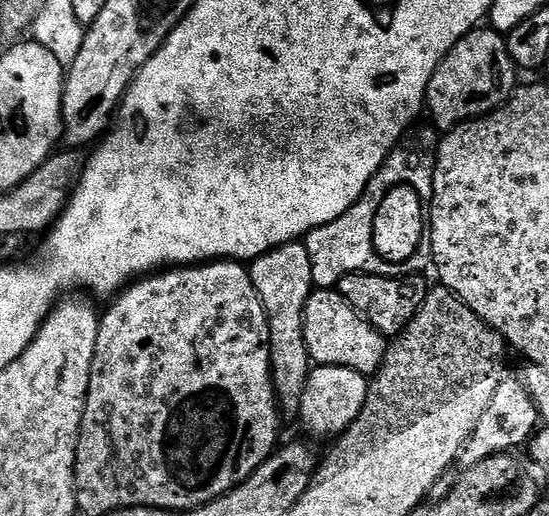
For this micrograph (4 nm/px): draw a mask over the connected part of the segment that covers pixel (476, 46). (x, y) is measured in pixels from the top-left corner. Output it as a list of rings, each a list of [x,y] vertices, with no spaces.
[[[474,29],[449,50],[447,57],[443,57],[429,82],[429,92],[425,95],[427,111],[433,114],[432,122],[438,128],[452,129],[459,123],[490,115],[513,98],[519,86],[519,68],[513,64],[505,41],[506,36],[502,32]]]

